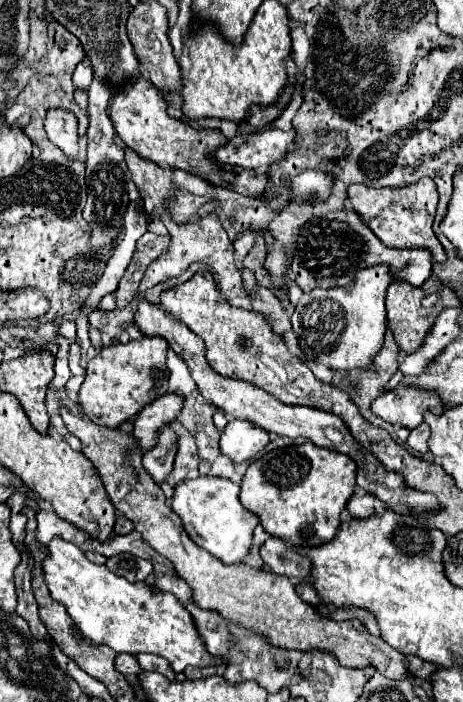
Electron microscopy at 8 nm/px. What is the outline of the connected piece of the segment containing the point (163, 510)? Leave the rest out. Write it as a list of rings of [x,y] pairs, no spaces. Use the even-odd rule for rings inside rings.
[[[60,411],[66,427],[84,443],[84,455],[94,463],[98,469],[106,493],[114,507],[134,523],[136,531],[142,533],[144,541],[158,551],[162,557],[172,561],[176,573],[192,587],[194,601],[202,609],[218,611],[226,619],[242,623],[248,629],[260,631],[270,639],[272,645],[296,651],[310,651],[322,649],[334,653],[344,667],[366,667],[374,665],[380,673],[388,679],[404,679],[408,675],[404,667],[404,655],[396,649],[388,647],[378,637],[372,637],[362,621],[334,621],[320,615],[312,605],[304,603],[290,583],[288,577],[266,573],[262,569],[252,569],[244,563],[238,565],[224,565],[220,559],[204,551],[202,547],[194,545],[182,523],[180,517],[172,511],[166,503],[162,489],[152,481],[152,477],[142,469],[138,451],[134,449],[134,467],[130,465],[130,457],[126,455],[130,447],[130,437],[122,435],[118,429],[108,429],[94,425],[92,421],[82,421],[68,411]]]

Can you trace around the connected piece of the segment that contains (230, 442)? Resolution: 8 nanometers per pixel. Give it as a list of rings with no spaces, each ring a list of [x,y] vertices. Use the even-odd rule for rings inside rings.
[[[230,421],[220,435],[220,453],[232,463],[248,463],[270,443],[268,431],[250,421]]]

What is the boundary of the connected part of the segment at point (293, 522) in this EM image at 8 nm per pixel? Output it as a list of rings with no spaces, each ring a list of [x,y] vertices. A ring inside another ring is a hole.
[[[306,441],[270,451],[258,457],[254,463],[250,463],[242,481],[240,501],[248,511],[260,517],[260,523],[268,535],[278,537],[294,547],[318,547],[322,543],[328,543],[336,535],[340,525],[340,513],[342,509],[346,509],[346,503],[352,497],[354,485],[356,485],[356,463],[352,463],[348,455],[340,455],[332,449],[316,447],[314,443]]]

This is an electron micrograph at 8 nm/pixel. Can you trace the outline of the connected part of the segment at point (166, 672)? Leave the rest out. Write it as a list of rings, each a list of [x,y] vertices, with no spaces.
[[[142,653],[142,655],[138,655],[138,663],[140,663],[140,667],[142,669],[146,669],[146,671],[158,671],[158,673],[162,673],[168,681],[176,681],[176,673],[172,671],[172,667],[168,667],[168,661],[166,659],[162,659],[162,657],[156,657],[156,655],[152,655],[152,653]]]

